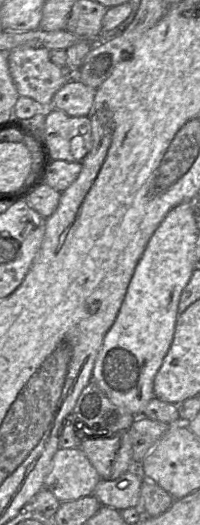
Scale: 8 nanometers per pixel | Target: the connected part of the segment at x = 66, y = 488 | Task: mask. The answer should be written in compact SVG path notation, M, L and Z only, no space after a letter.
M59 448L52 459L52 468L44 479L43 488L63 503L92 495L100 480L81 448Z

